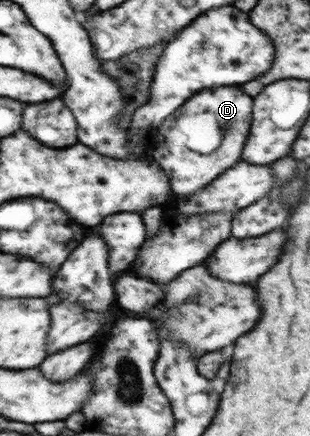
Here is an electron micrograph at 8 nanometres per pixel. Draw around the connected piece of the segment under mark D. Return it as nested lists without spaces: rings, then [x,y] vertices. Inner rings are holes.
[[[237,86],[208,89],[198,91],[193,99],[187,99],[185,105],[174,111],[173,117],[165,118],[165,123],[161,122],[155,130],[161,150],[154,153],[148,149],[148,155],[153,155],[151,158],[169,176],[175,196],[197,193],[241,161],[241,150],[249,135],[252,96]]]

